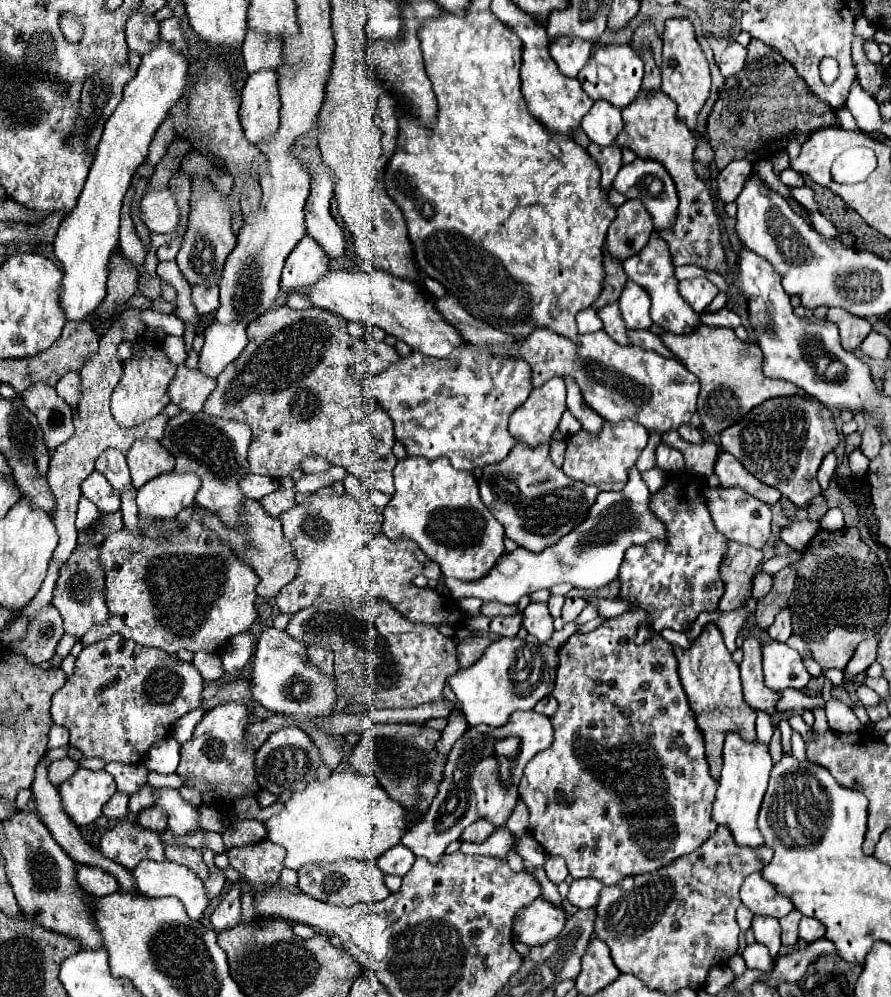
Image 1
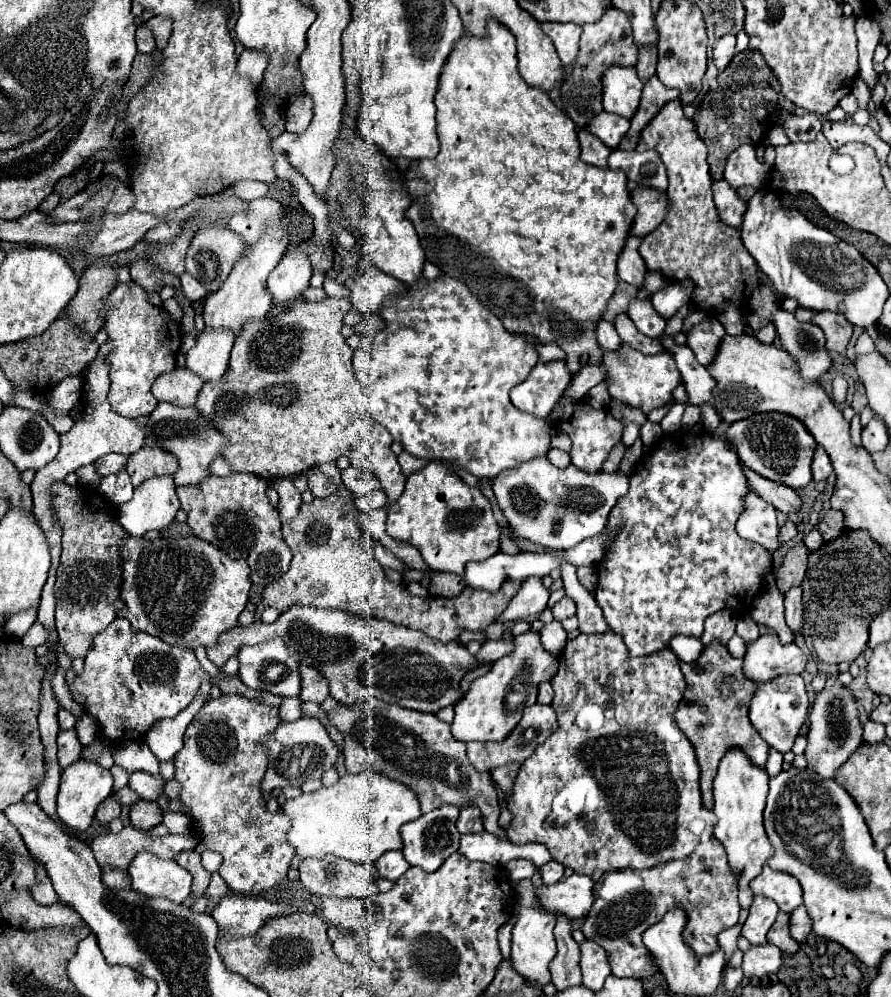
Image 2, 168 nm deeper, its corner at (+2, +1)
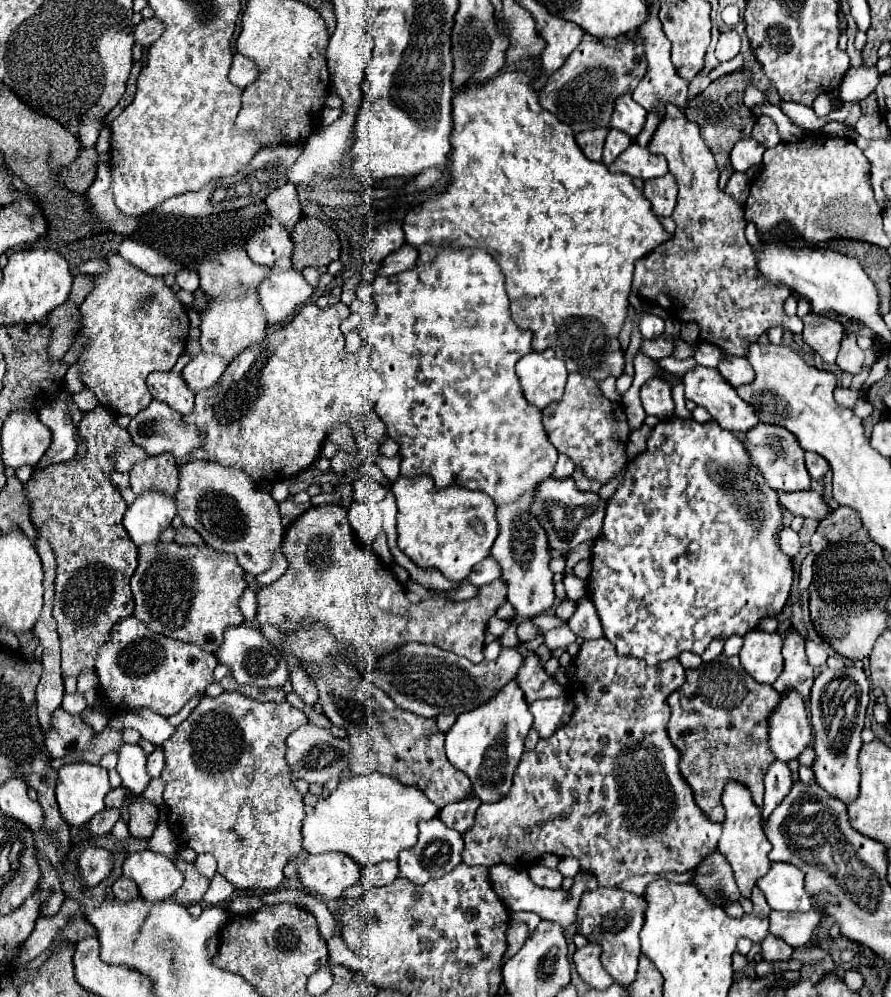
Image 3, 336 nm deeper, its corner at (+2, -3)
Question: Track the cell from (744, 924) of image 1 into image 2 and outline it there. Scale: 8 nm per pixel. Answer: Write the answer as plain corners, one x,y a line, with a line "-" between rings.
730,749
722,757
718,775
714,779
714,813
718,815
714,835
728,853
728,865
732,873
738,873
740,907
744,909
752,905
752,889
748,887
748,883
762,871
766,859
772,855
772,845
762,825
766,795
768,795
766,771
750,765
750,759
740,749

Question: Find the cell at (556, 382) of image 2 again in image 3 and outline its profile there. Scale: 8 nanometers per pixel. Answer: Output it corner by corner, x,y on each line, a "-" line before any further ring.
546,349
544,353
532,351
522,357
516,363
516,373
526,401
538,409
546,409
546,405
562,397
568,377
564,361
558,359
552,349

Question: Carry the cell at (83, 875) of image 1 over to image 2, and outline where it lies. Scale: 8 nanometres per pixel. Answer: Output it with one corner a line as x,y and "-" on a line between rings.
118,869
102,871
102,881
110,889
130,889
130,885
132,885
130,875
126,871
118,871

